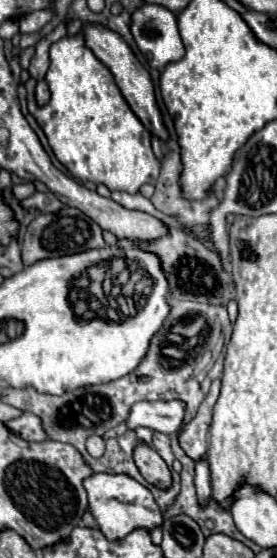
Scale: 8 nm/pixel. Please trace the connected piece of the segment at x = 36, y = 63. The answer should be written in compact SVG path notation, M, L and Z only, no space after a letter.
M59 24L51 34L47 34L45 38L41 38L37 42L37 50L35 50L35 56L31 58L31 66L29 66L29 74L35 78L35 80L41 80L49 68L49 48L53 42L61 40L65 36L65 24Z

